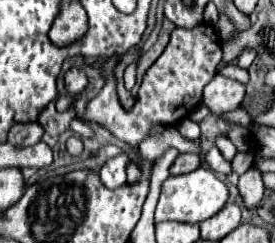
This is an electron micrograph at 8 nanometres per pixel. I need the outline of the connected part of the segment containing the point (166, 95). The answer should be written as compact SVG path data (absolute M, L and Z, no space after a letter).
M199 25L195 29L175 29L171 33L171 41L161 53L161 57L147 69L139 95L135 101L133 111L125 111L119 105L117 95L117 79L114 76L116 65L120 62L119 56L113 56L105 63L105 85L99 95L95 95L83 113L86 122L94 122L107 129L120 140L131 145L131 151L137 155L137 143L147 137L149 129L157 123L161 125L173 125L181 117L185 117L203 95L203 87L215 77L217 65L221 63L221 43L219 36L213 27Z

